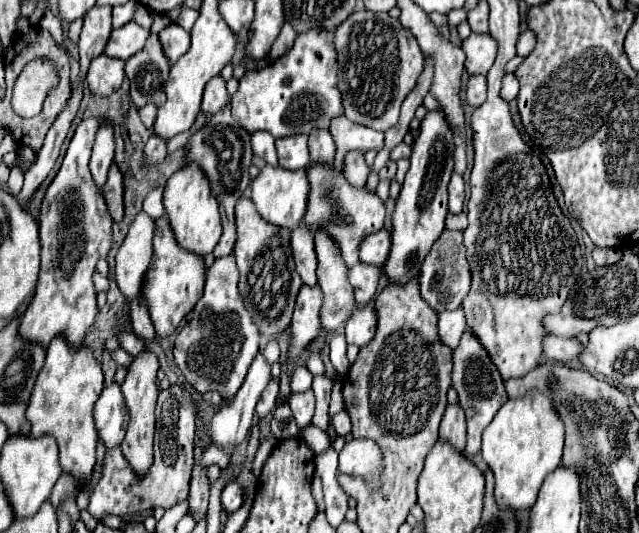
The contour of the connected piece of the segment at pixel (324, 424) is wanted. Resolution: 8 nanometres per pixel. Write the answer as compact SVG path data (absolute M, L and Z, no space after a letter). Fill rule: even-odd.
M314 377L312 391L315 396L315 413L312 423L320 427L322 431L328 429L328 401L330 401L330 389L332 389L332 379L326 377Z

